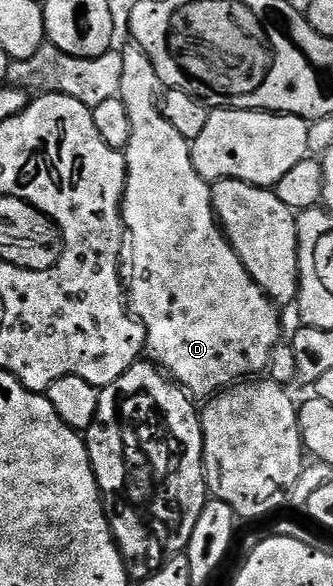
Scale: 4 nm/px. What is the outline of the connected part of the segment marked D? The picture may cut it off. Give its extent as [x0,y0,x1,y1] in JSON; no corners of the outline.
[118,42,283,398]

